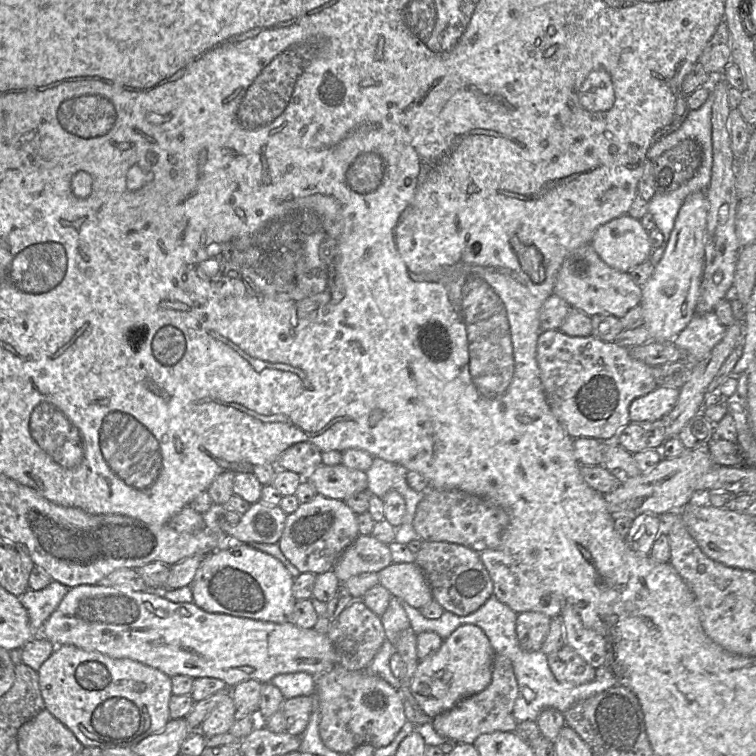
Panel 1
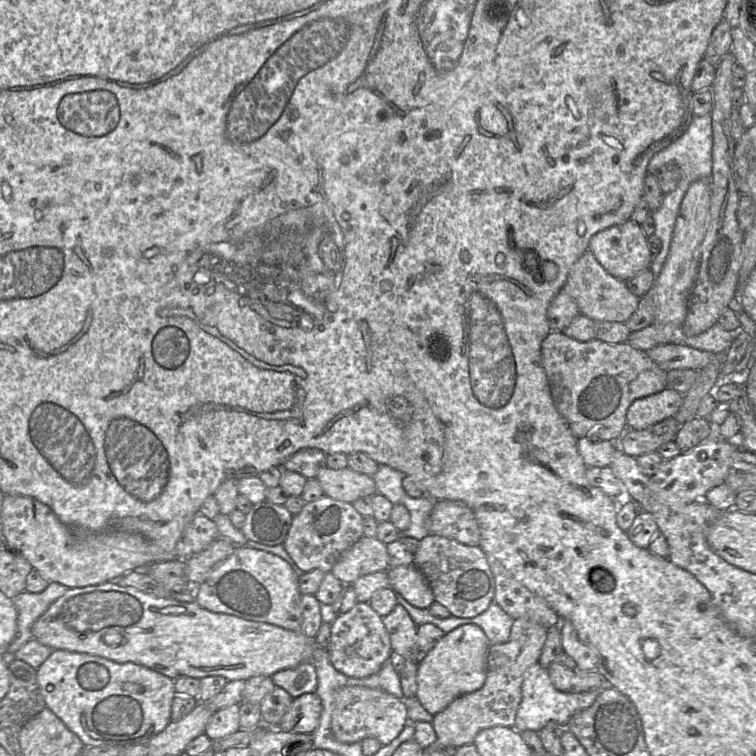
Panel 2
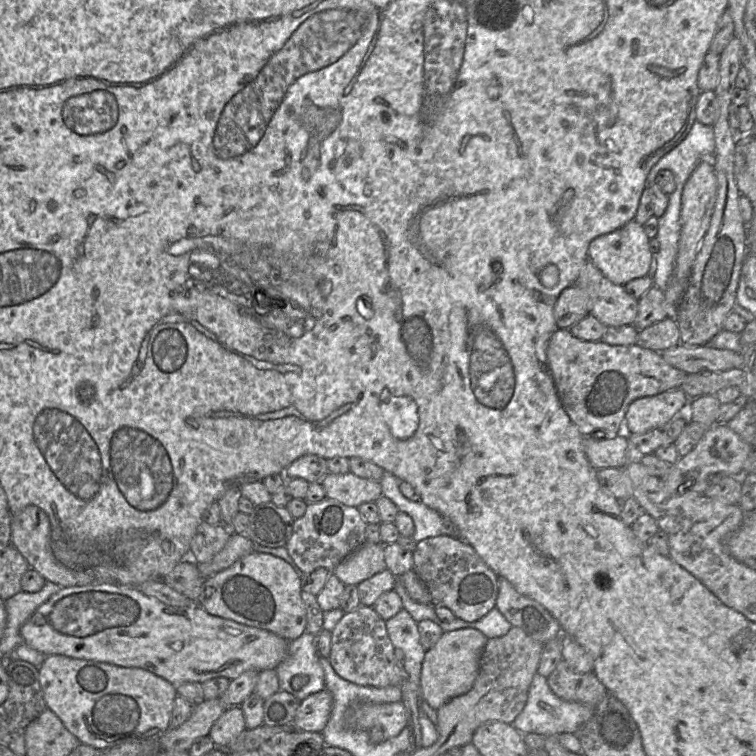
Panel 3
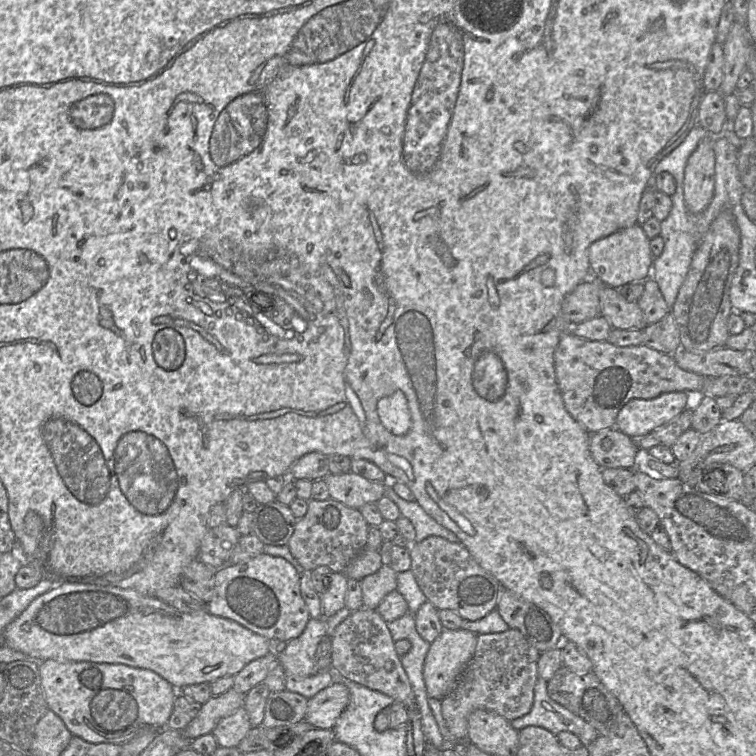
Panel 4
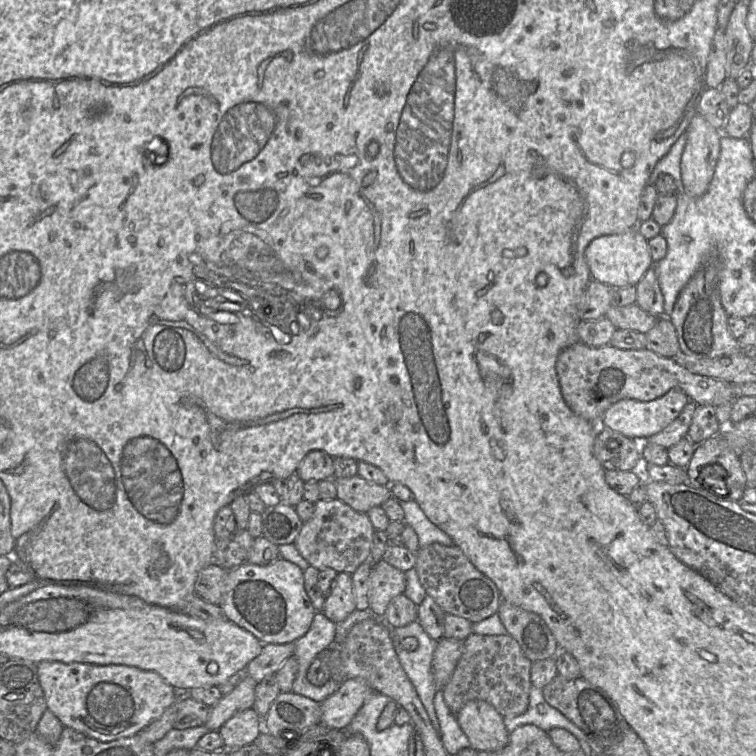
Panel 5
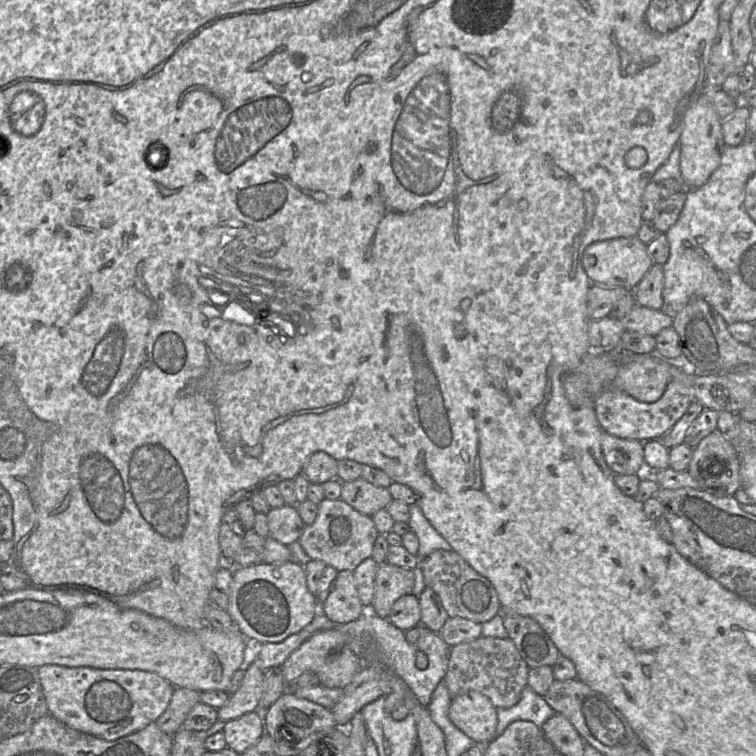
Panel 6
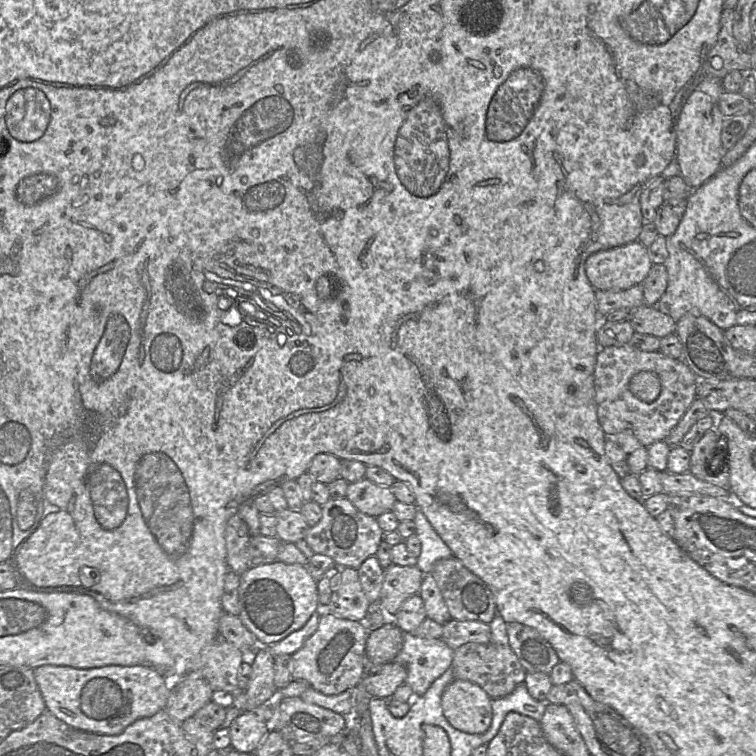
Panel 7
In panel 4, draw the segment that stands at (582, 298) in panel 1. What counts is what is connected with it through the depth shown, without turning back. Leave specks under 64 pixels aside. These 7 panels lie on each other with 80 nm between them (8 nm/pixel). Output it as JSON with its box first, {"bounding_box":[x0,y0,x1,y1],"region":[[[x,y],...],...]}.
{"bounding_box":[598,284,647,330],"region":[[[600,284],[598,295],[600,304],[599,315],[605,317],[612,328],[643,330],[647,326],[643,312],[636,301],[627,301],[617,289],[605,284]]]}

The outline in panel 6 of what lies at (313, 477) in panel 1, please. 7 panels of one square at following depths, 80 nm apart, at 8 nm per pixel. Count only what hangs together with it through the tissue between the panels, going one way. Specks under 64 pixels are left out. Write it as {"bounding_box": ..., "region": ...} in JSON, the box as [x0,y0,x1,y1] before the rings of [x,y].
{"bounding_box":[340,477,393,517],"region":[[[362,477],[352,482],[344,482],[340,499],[370,517],[379,510],[386,509],[393,500],[386,487],[375,486]]]}

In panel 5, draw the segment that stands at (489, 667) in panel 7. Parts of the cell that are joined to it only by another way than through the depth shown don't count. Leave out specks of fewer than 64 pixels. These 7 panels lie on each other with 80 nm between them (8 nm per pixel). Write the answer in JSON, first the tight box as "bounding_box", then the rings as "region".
{"bounding_box":[443,634,531,717],"region":[[[471,634],[463,641],[462,655],[443,688],[445,703],[454,716],[471,700],[489,703],[502,717],[519,716],[529,706],[531,665],[510,635]]]}

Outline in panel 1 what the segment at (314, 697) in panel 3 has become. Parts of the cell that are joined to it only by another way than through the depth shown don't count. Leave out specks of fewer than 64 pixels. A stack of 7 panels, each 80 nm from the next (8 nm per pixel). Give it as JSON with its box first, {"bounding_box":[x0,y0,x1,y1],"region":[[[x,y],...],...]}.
{"bounding_box":[263,696,311,736],"region":[[[311,696],[286,699],[271,717],[263,720],[263,724],[274,733],[301,736],[307,728],[311,711]]]}

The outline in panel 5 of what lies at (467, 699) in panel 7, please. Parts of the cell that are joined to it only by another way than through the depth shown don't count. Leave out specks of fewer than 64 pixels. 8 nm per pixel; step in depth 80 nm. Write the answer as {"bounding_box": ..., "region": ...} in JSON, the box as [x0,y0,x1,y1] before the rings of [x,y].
{"bounding_box":[456,700,509,752],"region":[[[471,700],[457,713],[456,720],[476,751],[497,752],[509,742],[503,717],[489,703]]]}

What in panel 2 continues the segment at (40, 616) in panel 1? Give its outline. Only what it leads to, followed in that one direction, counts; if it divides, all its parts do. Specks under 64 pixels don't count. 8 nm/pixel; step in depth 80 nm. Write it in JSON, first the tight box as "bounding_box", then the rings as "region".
{"bounding_box":[3,583,68,653],"region":[[[50,583],[40,593],[24,591],[12,598],[17,610],[17,633],[11,643],[3,650],[15,653],[25,643],[33,639],[31,628],[34,622],[47,611],[53,602],[60,598],[68,587],[60,583]]]}

